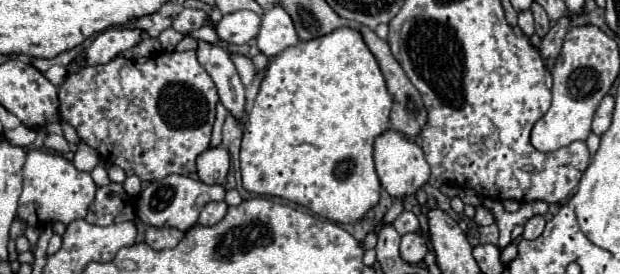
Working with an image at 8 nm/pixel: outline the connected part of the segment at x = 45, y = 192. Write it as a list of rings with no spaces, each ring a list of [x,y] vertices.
[[[29,149],[27,163],[23,167],[23,193],[19,197],[17,219],[27,223],[27,227],[43,227],[55,221],[67,225],[87,215],[87,207],[93,203],[95,191],[97,185],[93,183],[91,175],[87,171],[75,169],[75,165],[63,155]]]

